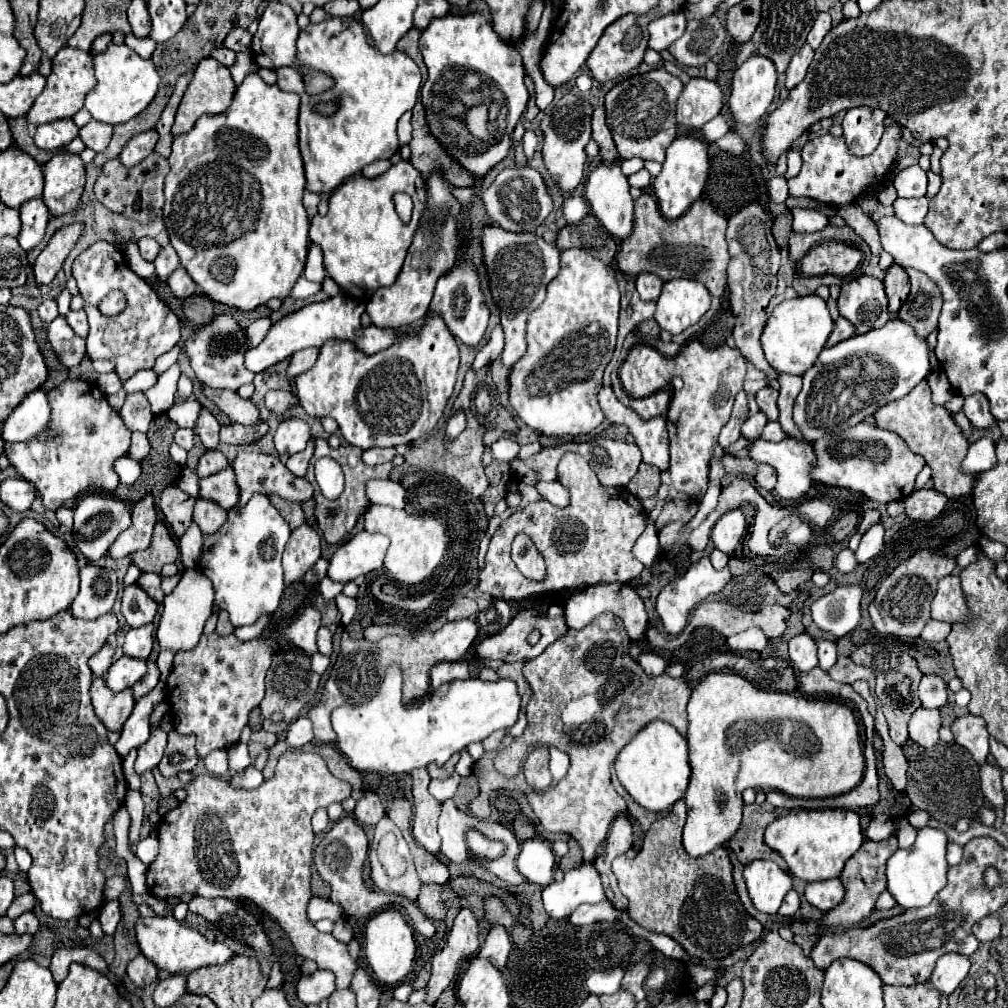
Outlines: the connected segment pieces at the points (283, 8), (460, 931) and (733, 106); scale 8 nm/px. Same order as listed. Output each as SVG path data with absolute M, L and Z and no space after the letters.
M271 1L261 19L259 29L253 39L253 59L261 67L291 67L297 59L297 41L299 25L297 15L287 3Z
M461 909L459 915L453 921L453 927L449 931L445 947L435 953L431 961L431 977L427 981L427 997L425 1001L429 1005L435 1005L439 995L453 985L453 981L459 975L461 963L475 955L479 949L479 929L477 919L469 909Z
M753 55L733 73L729 111L737 123L751 125L759 121L775 95L777 71L769 57Z

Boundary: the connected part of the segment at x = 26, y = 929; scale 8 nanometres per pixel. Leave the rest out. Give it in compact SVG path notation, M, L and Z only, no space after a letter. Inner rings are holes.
M33 911L23 913L23 915L19 915L19 917L15 919L15 933L19 933L19 935L23 935L23 933L35 935L35 933L39 931L39 927L41 927L41 923L39 923L39 919L35 917Z

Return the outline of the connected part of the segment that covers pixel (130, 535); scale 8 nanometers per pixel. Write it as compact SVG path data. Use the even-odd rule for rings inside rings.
M145 495L133 507L133 521L129 529L125 529L113 543L113 547L109 549L109 557L121 559L135 551L147 549L151 545L151 533L155 523L157 523L157 511L153 503L153 495Z

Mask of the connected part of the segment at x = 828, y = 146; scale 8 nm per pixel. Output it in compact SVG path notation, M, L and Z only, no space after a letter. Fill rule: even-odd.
M891 125L885 129L883 139L881 139L879 147L875 149L875 153L871 153L867 157L855 157L849 153L843 137L833 137L831 133L817 135L813 139L809 139L805 143L805 147L801 149L803 167L801 167L799 175L789 181L789 193L795 197L811 197L811 199L831 203L837 207L851 203L863 191L875 187L879 181L885 179L891 165L895 163L899 139L901 139L901 127ZM867 185L871 185L871 187L867 187Z

